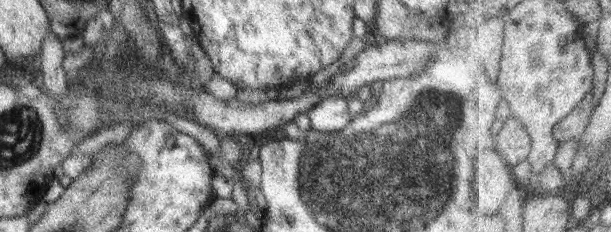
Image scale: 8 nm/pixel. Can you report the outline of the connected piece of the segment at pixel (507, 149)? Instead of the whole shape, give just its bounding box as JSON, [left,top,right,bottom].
[497,115,533,167]

